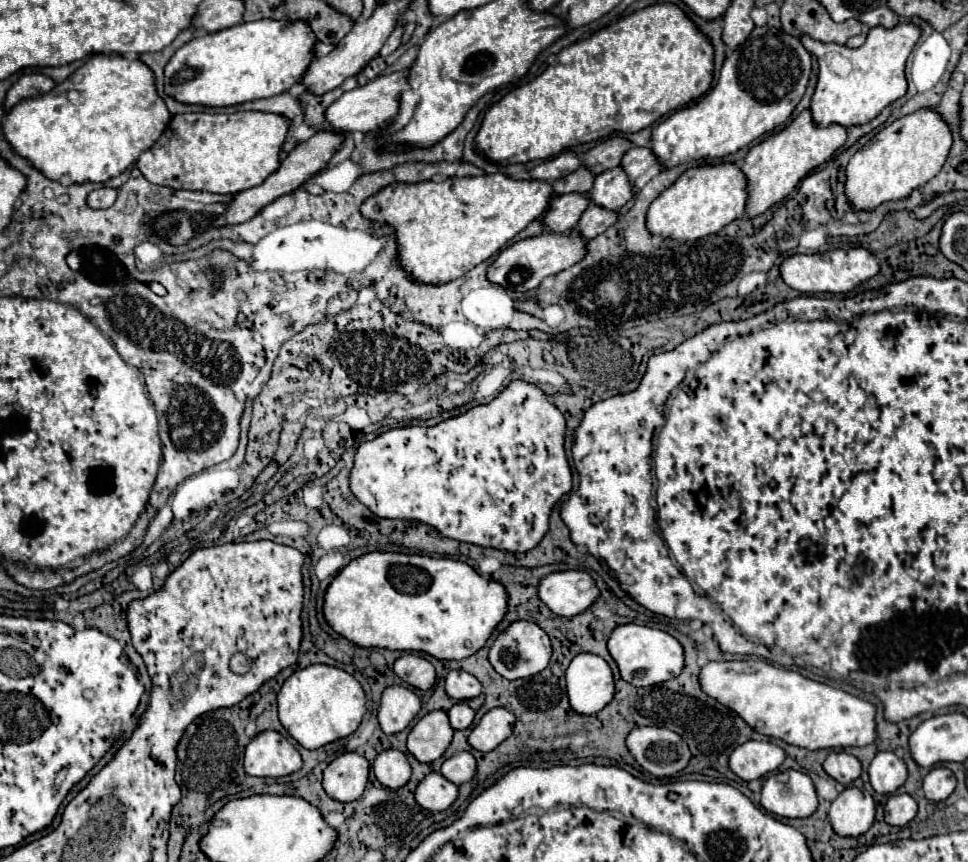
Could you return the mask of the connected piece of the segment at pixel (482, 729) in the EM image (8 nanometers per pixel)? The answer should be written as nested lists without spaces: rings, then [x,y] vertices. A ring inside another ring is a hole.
[[[502,707],[490,709],[480,719],[480,723],[472,729],[472,733],[468,737],[468,743],[476,751],[492,751],[502,741],[506,741],[510,737],[512,727],[514,727],[514,721],[516,721],[516,717],[510,711],[506,711]]]

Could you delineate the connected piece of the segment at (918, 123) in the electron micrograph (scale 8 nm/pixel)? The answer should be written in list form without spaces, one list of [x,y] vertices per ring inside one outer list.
[[[920,109],[912,115],[896,119],[890,127],[884,127],[878,135],[874,135],[848,161],[844,183],[848,203],[854,211],[872,211],[886,201],[908,197],[942,169],[950,147],[950,129],[942,123],[942,119],[938,119],[934,109]]]

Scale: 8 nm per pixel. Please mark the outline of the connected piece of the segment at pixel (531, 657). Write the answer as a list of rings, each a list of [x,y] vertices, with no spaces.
[[[516,621],[494,641],[494,645],[490,647],[488,659],[502,677],[512,681],[512,679],[522,679],[522,677],[532,677],[540,673],[542,669],[546,669],[546,665],[550,663],[550,655],[552,655],[552,643],[546,631],[542,631],[536,623]]]

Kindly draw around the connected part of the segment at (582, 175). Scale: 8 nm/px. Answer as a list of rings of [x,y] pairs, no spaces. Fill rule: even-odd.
[[[580,167],[578,171],[558,179],[552,183],[552,191],[556,195],[566,195],[566,193],[586,193],[590,191],[590,183],[594,183],[594,175],[590,175],[590,171],[586,171],[586,167]]]

